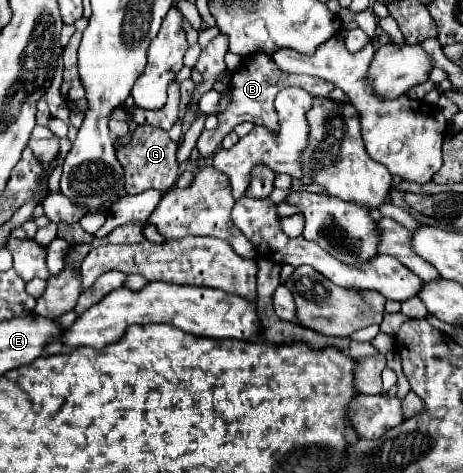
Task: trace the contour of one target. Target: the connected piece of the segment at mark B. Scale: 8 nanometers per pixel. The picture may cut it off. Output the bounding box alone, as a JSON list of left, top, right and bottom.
[196,53,334,157]

